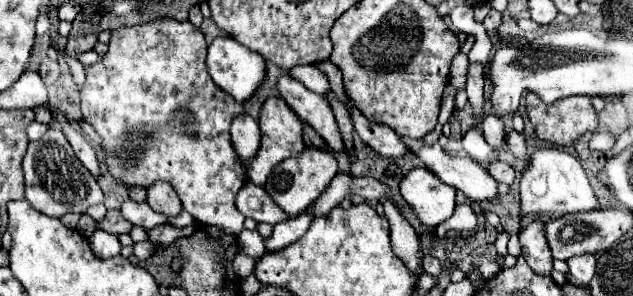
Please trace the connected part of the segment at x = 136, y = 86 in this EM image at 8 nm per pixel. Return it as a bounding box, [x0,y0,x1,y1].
[80,18,248,236]

